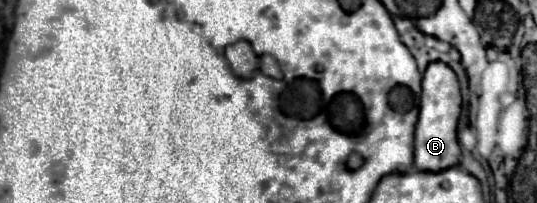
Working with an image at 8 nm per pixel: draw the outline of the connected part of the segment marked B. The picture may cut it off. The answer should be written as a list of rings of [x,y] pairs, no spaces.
[[[431,62],[423,74],[421,112],[415,128],[415,166],[419,170],[439,172],[459,162],[459,144],[457,144],[459,114],[461,114],[461,94],[455,72],[445,62]]]

